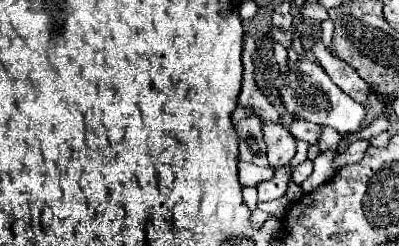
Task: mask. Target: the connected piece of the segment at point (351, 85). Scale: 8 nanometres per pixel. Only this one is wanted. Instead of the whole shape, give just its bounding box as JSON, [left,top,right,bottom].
[312,37,370,103]

